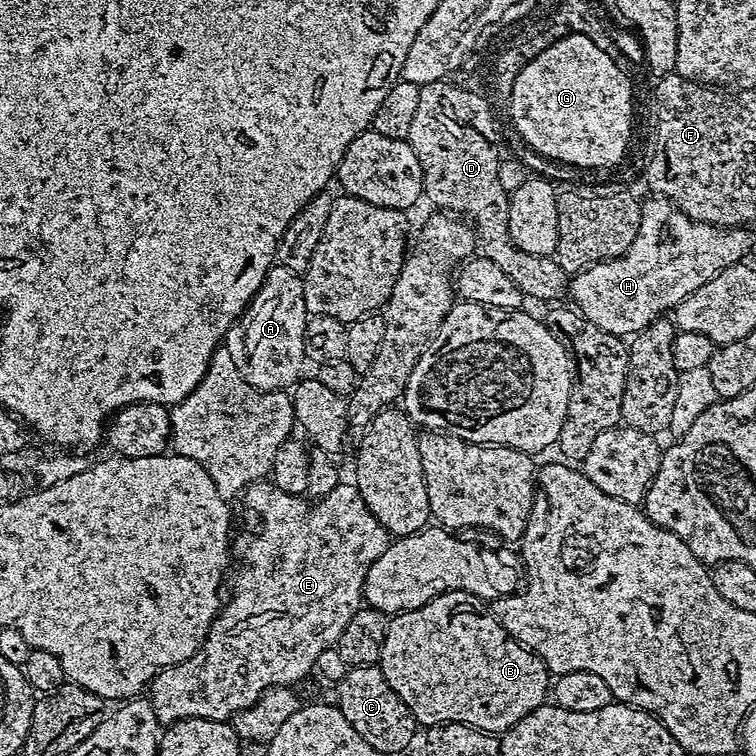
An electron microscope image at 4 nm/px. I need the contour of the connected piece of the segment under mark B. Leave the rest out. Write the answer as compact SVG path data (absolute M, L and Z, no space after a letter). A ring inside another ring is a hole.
M444 592L440 596L436 596L430 602L426 602L426 606L418 606L409 612L402 612L393 615L387 621L388 629L385 632L385 644L382 646L382 652L378 667L382 670L382 674L386 678L386 682L390 682L390 690L394 690L394 694L398 694L398 698L402 698L402 702L406 702L406 706L410 710L410 714L416 719L417 725L431 726L434 724L465 724L471 728L477 728L483 732L493 734L503 734L508 729L513 728L522 718L526 718L526 714L530 714L534 710L541 708L550 696L550 673L548 667L542 662L542 658L538 658L526 646L522 646L515 640L498 622L498 618L492 613L491 607L485 601L479 600L474 594L469 592Z

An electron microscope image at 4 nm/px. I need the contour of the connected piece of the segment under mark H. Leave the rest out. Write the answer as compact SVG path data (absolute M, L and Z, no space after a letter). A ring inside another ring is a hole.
M653 195L652 200L644 200L640 206L640 225L638 226L638 234L634 238L634 242L629 246L627 252L623 256L616 256L613 260L603 260L601 264L592 264L590 267L584 269L583 272L575 273L570 280L570 296L574 301L575 307L581 314L583 314L587 320L594 322L594 326L602 326L602 330L606 330L610 334L621 338L631 338L636 335L637 332L642 331L644 328L649 328L655 320L661 319L665 315L667 310L675 309L677 304L686 299L690 294L694 294L694 290L698 290L698 286L706 286L706 282L710 282L710 278L714 278L720 273L723 268L729 268L735 264L741 263L745 259L744 256L752 248L752 236L747 227L741 226L739 228L722 228L718 224L700 224L696 220L691 220L681 208L676 207L672 201L667 200L665 196Z

